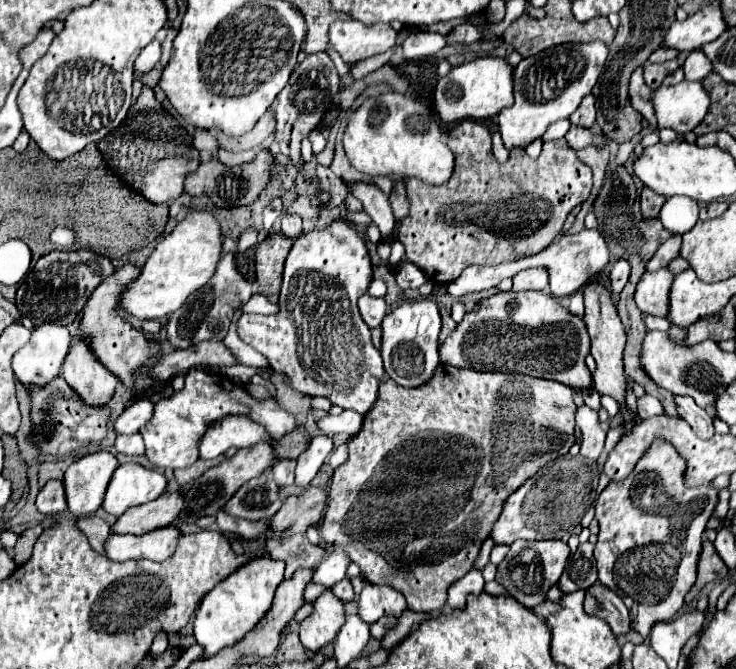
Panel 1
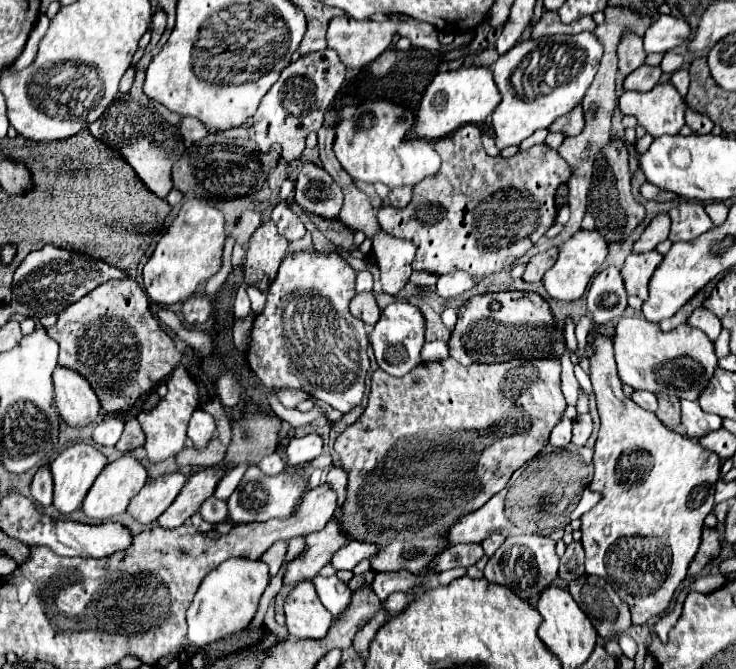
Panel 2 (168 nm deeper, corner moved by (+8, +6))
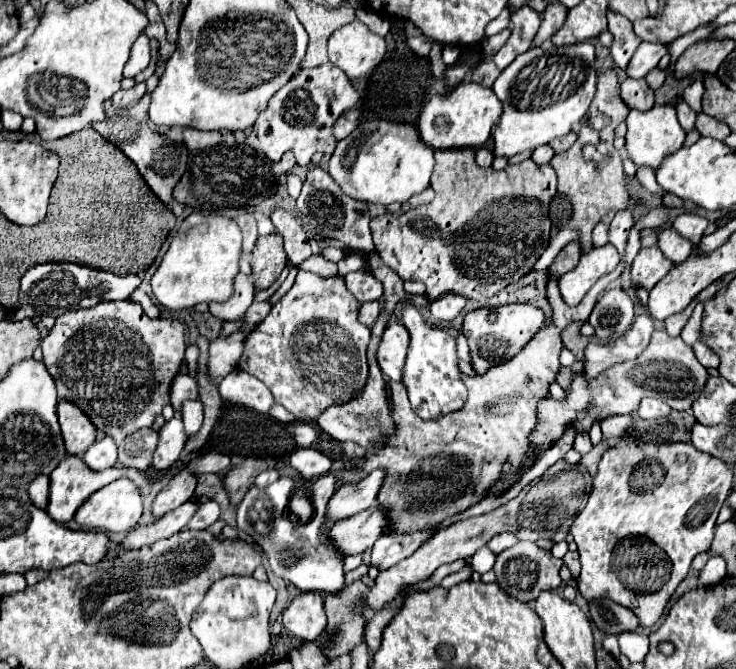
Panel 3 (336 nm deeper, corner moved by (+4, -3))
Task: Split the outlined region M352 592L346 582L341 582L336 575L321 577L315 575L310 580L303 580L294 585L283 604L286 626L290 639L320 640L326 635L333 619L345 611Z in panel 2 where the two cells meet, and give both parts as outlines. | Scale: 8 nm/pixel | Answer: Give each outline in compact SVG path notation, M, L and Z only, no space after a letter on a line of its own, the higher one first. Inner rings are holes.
M315 575L311 578L311 582L313 582L323 606L331 612L334 618L345 611L352 595L346 582L341 582L336 575L328 577Z
M311 579L293 586L285 598L283 609L290 639L320 640L334 619L323 606Z

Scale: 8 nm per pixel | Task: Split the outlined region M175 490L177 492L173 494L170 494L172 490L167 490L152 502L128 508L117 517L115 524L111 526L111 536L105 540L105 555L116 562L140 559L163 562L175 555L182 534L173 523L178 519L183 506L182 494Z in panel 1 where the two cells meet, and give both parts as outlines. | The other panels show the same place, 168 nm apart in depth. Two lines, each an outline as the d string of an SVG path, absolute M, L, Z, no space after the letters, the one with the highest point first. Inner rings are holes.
M167 490L161 497L140 506L128 508L117 517L111 526L113 534L133 534L139 536L150 530L175 523L182 510L183 499L179 490L170 494Z
M173 524L139 536L112 533L105 540L105 555L116 562L140 559L163 562L175 555L180 538L182 534Z

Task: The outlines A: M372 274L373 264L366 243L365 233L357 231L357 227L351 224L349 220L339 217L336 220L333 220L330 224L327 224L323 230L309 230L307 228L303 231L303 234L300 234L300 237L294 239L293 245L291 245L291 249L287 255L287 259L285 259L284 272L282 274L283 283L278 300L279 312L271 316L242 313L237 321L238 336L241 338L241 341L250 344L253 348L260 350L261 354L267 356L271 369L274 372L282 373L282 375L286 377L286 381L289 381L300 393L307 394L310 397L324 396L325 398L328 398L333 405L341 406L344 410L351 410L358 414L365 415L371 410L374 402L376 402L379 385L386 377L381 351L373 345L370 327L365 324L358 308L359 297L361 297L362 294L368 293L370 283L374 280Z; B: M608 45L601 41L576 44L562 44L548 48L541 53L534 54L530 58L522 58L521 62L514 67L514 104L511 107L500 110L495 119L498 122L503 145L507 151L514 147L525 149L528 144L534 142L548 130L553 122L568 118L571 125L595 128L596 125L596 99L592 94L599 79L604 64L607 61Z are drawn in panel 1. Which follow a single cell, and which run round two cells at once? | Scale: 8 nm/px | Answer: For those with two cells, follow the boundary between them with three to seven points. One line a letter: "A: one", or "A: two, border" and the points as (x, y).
A: one
B: two, border (591, 93), (582, 99), (568, 119)

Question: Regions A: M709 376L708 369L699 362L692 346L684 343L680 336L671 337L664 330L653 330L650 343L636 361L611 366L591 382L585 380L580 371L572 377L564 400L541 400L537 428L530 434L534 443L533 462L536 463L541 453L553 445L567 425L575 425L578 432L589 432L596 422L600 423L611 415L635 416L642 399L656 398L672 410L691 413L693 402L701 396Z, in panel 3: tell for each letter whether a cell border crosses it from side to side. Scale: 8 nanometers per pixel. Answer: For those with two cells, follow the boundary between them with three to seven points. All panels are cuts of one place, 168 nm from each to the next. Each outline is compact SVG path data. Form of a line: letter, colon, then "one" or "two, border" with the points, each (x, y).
A: one

